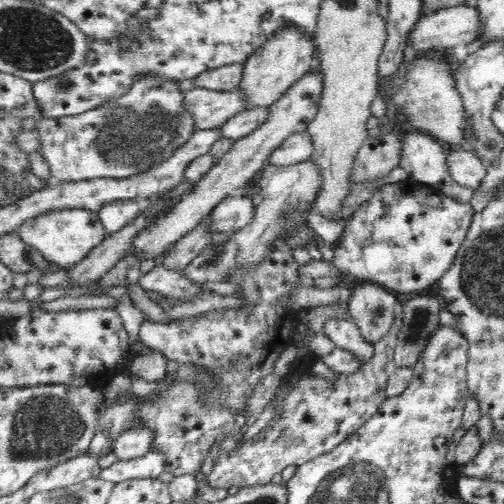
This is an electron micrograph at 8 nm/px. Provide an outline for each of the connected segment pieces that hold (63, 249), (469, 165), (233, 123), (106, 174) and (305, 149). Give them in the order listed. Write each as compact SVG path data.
M78 207L50 211L28 219L16 229L16 234L22 237L26 243L40 250L47 260L58 264L59 267L66 268L82 262L106 236L99 211L79 209Z
M460 142L456 148L447 150L445 156L447 173L463 187L475 190L480 186L486 173L487 165L471 150L466 149L465 143Z
M254 108L242 110L238 114L234 114L232 118L228 118L224 125L218 128L221 138L228 140L236 140L242 138L252 131L256 130L258 126L262 126L266 122L267 115L270 114L270 108Z
M142 78L142 80L138 80L138 82L130 88L130 92L128 94L124 94L124 96L122 96L122 98L118 98L118 100L107 101L104 105L100 105L99 108L96 108L95 110L90 110L89 112L74 116L40 118L35 129L35 133L39 138L39 147L37 151L42 154L44 162L48 164L49 169L51 170L51 176L53 176L55 183L89 181L94 178L126 178L145 171L148 167L151 167L153 164L156 164L157 162L164 160L167 156L170 156L171 152L177 146L184 144L188 140L188 137L196 131L190 114L187 113L187 111L184 110L184 106L182 106L184 92L179 91L177 84L178 82L163 81L161 78Z
M307 131L292 134L269 156L268 164L288 166L304 162L313 154L313 142Z

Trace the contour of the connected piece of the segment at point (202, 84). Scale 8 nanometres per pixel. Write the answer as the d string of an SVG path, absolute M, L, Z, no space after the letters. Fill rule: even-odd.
M244 64L226 65L214 70L207 70L192 79L193 86L218 92L234 91L238 89L238 83L242 78L243 66Z

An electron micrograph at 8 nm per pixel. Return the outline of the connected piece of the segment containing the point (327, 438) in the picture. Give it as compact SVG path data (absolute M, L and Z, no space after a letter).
M418 292L408 294L405 297L399 296L396 303L395 317L392 321L390 330L376 343L374 343L374 356L370 358L370 362L363 363L358 371L352 374L340 375L335 380L329 380L323 376L310 378L306 376L304 380L298 382L296 388L290 390L285 401L284 412L282 418L278 418L268 429L263 429L257 437L245 440L239 447L232 452L220 451L220 454L214 459L212 472L206 476L208 486L212 489L222 488L230 490L238 487L241 490L245 487L263 486L269 484L276 474L282 473L284 468L288 466L298 467L303 463L309 462L310 459L317 458L324 451L332 450L338 446L349 434L352 434L366 419L370 418L379 406L386 400L383 393L385 389L388 375L394 370L394 349L398 344L398 332L404 324L404 308L406 302L414 296L418 297Z

